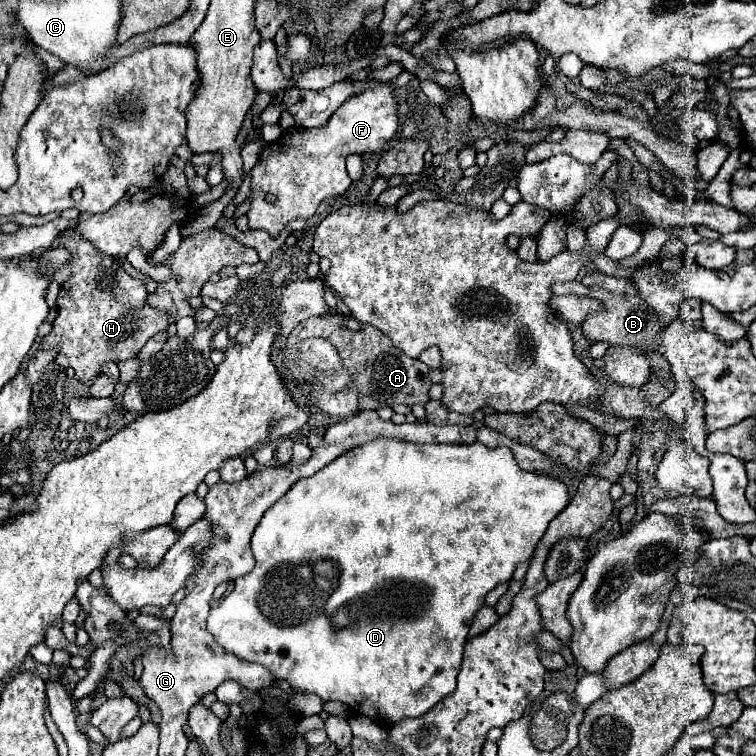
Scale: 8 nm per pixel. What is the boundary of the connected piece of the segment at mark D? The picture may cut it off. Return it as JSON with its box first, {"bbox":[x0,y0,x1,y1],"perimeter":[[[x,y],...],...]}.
{"bbox":[208,439,568,725],"perimeter":[[[376,439],[358,445],[322,467],[316,475],[294,483],[294,487],[290,487],[290,491],[262,515],[252,535],[256,567],[248,575],[238,577],[234,581],[234,589],[222,599],[218,607],[210,611],[208,631],[226,651],[232,651],[244,661],[270,667],[274,679],[286,679],[294,689],[316,693],[322,697],[322,701],[346,703],[352,711],[372,719],[382,719],[382,723],[388,725],[406,717],[420,717],[454,691],[466,635],[476,611],[484,605],[486,593],[496,585],[510,581],[514,569],[520,563],[530,561],[536,543],[544,535],[548,523],[560,511],[564,511],[568,501],[568,487],[560,479],[552,475],[522,471],[506,447],[488,449],[478,441],[470,445],[418,445],[402,439]]]}

